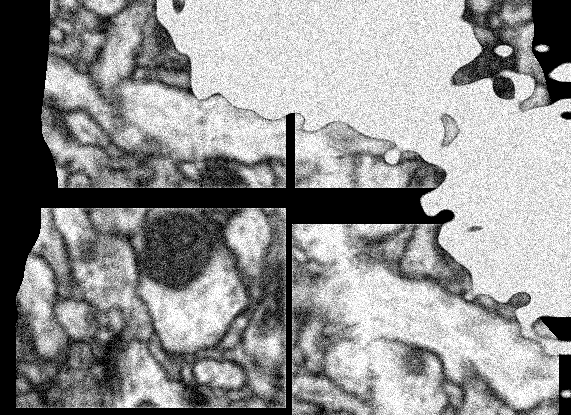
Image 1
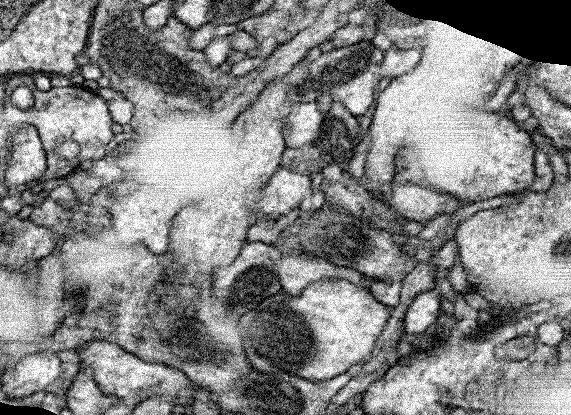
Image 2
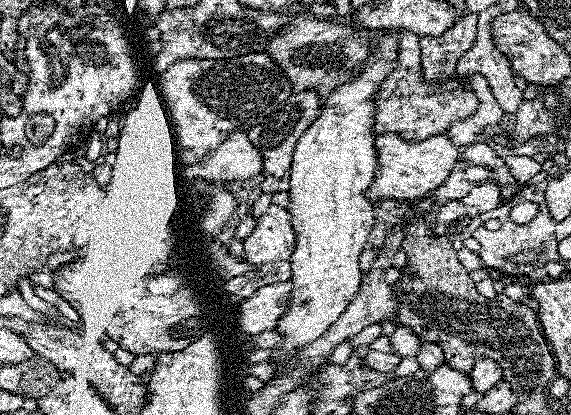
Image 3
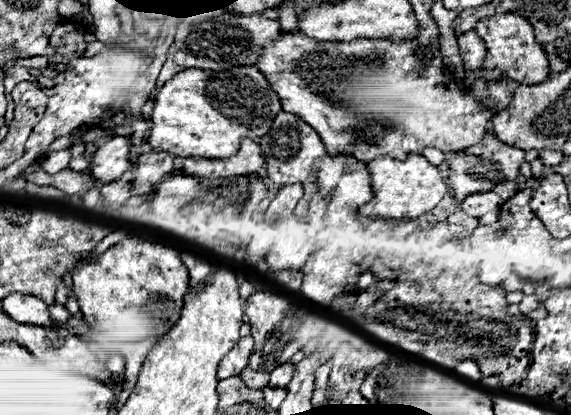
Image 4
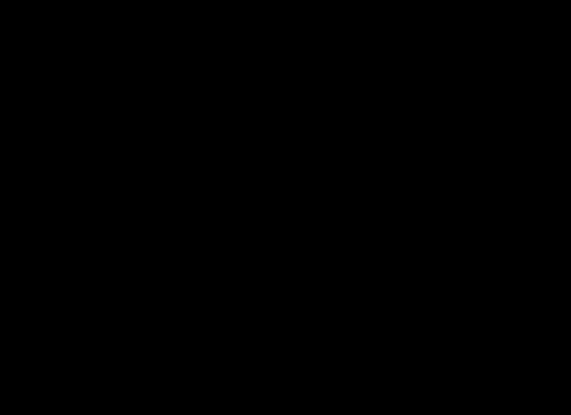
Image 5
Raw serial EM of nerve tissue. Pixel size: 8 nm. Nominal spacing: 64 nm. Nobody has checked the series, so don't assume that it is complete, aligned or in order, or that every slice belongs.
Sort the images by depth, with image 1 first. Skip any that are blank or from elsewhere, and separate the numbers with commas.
1, 3, 2, 4

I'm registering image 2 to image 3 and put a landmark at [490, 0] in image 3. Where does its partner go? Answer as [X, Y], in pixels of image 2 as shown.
[33, 357]

